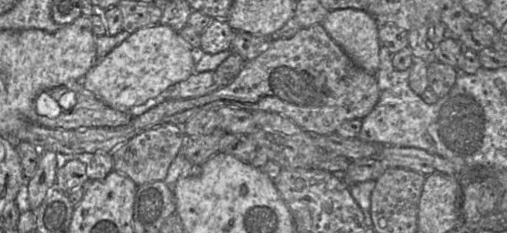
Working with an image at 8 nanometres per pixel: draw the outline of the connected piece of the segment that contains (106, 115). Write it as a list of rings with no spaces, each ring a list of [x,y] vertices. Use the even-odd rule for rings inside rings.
[[[83,89],[76,94],[77,103],[72,110],[64,111],[56,118],[38,115],[36,124],[46,128],[76,130],[84,128],[116,128],[127,125],[133,118],[130,112],[113,109],[95,94]]]

